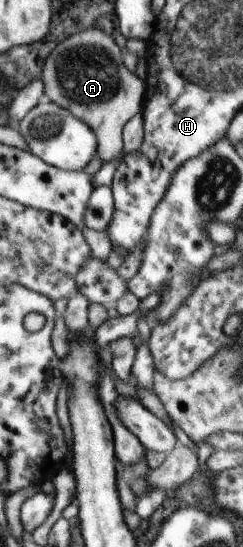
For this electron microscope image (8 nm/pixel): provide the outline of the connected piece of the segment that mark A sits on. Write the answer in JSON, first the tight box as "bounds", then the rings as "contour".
{"bounds":[42,29,146,163],"contour":[[[87,29],[71,34],[63,42],[59,42],[55,48],[51,48],[49,54],[45,54],[42,81],[45,95],[55,104],[69,109],[73,116],[82,120],[95,133],[98,140],[96,154],[100,156],[103,163],[115,162],[115,160],[119,162],[124,147],[122,130],[129,119],[144,107],[146,84],[126,67],[123,52],[115,44],[113,37],[100,29]]]}

